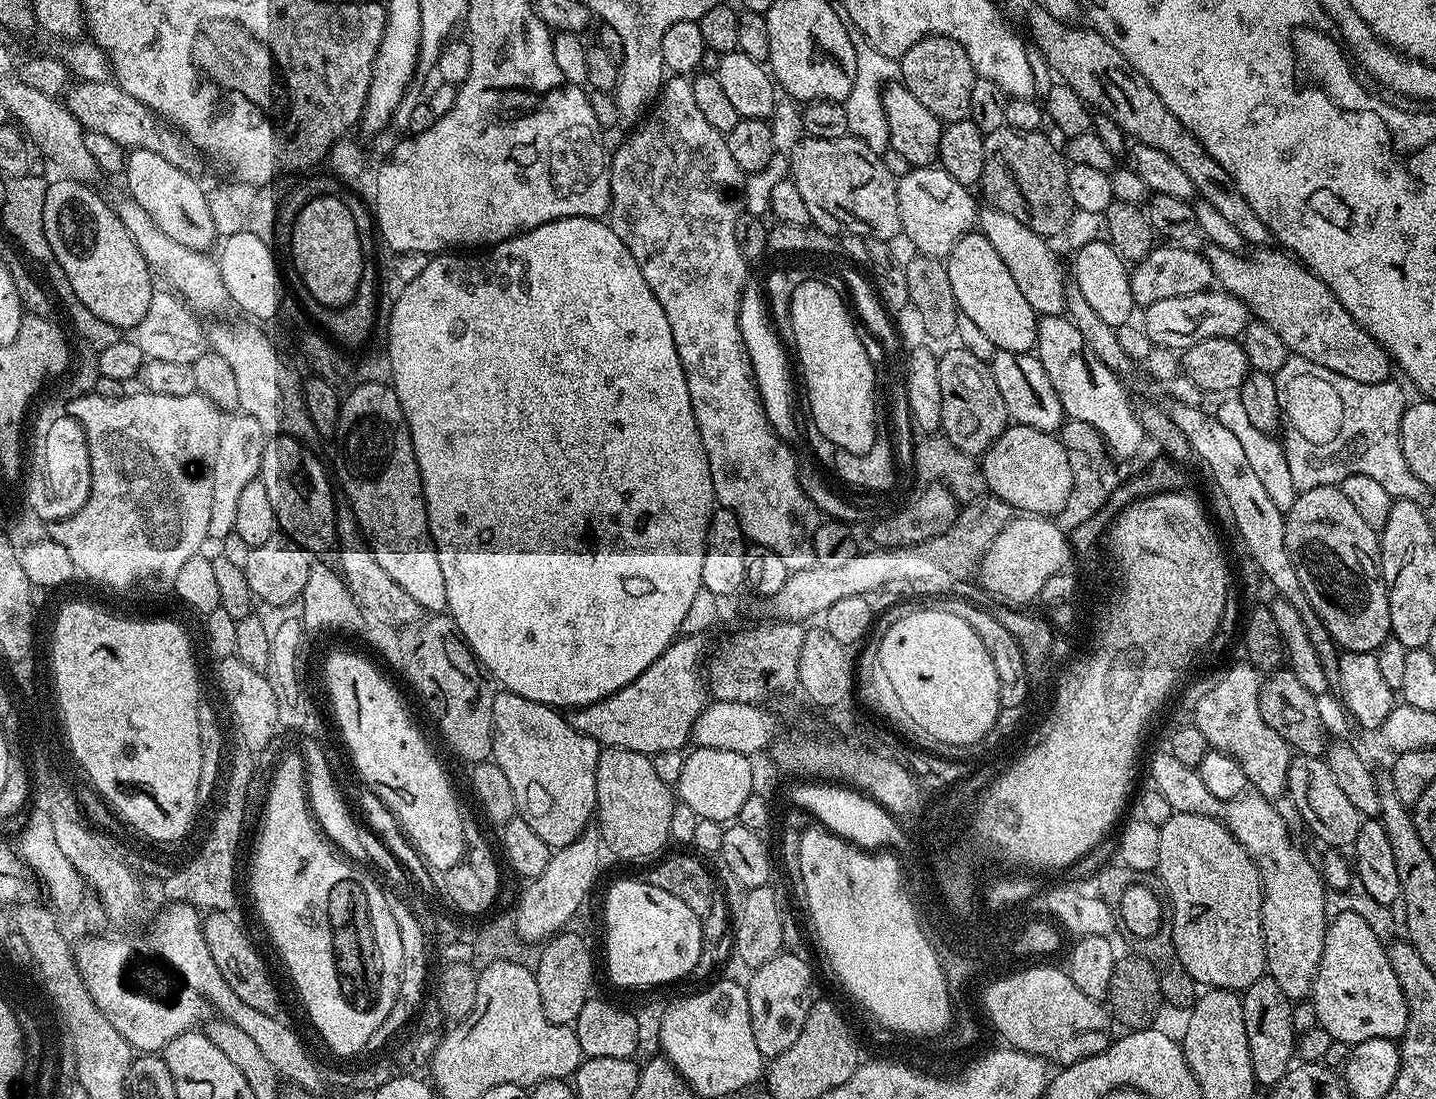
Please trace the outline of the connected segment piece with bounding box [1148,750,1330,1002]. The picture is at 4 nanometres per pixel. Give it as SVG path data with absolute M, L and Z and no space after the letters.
M1161 750L1148 764L1151 787L1156 789L1173 812L1182 814L1202 814L1220 820L1238 838L1238 842L1250 854L1258 866L1260 881L1264 887L1262 898L1262 934L1266 950L1266 972L1278 982L1282 994L1293 1002L1312 995L1312 983L1316 981L1316 971L1322 958L1324 935L1330 923L1330 912L1324 909L1326 883L1321 869L1308 861L1302 849L1296 848L1288 834L1288 826L1280 817L1273 801L1259 796L1251 790L1239 796L1223 800L1214 798L1206 790L1199 771L1190 766L1182 766L1172 753Z

